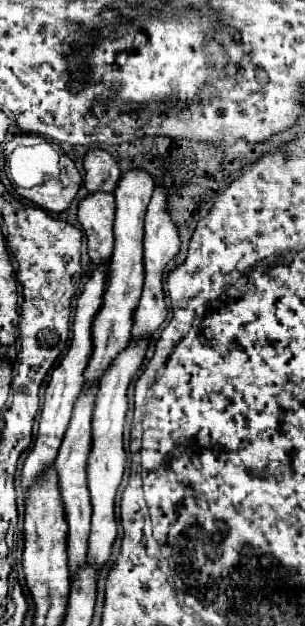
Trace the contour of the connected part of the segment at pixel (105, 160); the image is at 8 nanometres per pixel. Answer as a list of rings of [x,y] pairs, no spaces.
[[[90,150],[84,158],[84,186],[90,194],[112,192],[120,180],[120,168],[116,160],[104,150]]]

